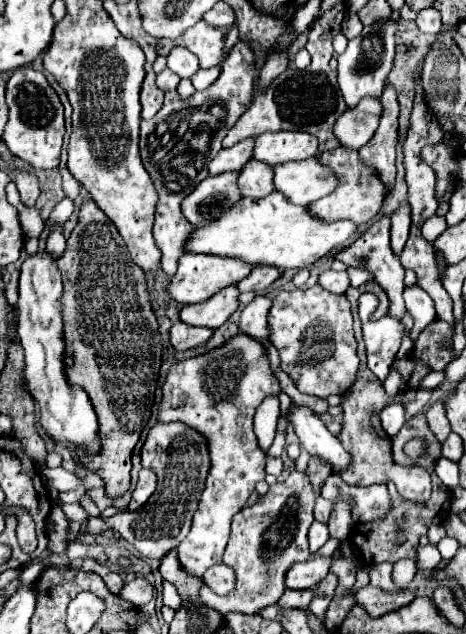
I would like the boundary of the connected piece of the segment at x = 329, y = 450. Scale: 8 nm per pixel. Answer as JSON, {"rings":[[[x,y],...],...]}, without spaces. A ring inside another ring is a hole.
{"rings":[[[291,404],[287,410],[287,420],[293,426],[301,446],[311,456],[325,458],[333,470],[343,470],[349,464],[349,454],[311,408]]]}

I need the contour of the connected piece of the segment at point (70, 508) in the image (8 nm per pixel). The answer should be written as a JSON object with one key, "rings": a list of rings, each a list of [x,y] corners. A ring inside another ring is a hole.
{"rings":[[[61,504],[61,508],[63,508],[65,516],[75,522],[83,522],[83,518],[87,516],[87,512],[79,504]]]}

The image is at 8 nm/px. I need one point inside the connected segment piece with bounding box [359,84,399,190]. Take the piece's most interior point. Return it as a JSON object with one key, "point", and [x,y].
{"point":[380,151]}

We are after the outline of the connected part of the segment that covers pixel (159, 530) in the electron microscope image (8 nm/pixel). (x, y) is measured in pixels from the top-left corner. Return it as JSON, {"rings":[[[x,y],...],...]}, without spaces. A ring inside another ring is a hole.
{"rings":[[[157,422],[141,448],[141,464],[143,468],[151,468],[157,474],[157,490],[153,492],[151,500],[143,504],[137,512],[123,512],[111,518],[89,518],[87,532],[97,534],[107,528],[117,530],[121,538],[125,538],[129,544],[133,544],[141,556],[161,560],[167,552],[177,548],[177,544],[183,542],[185,534],[189,532],[191,518],[197,510],[197,502],[201,498],[201,492],[205,488],[205,478],[211,468],[209,458],[209,446],[207,438],[183,424],[183,422]]]}

